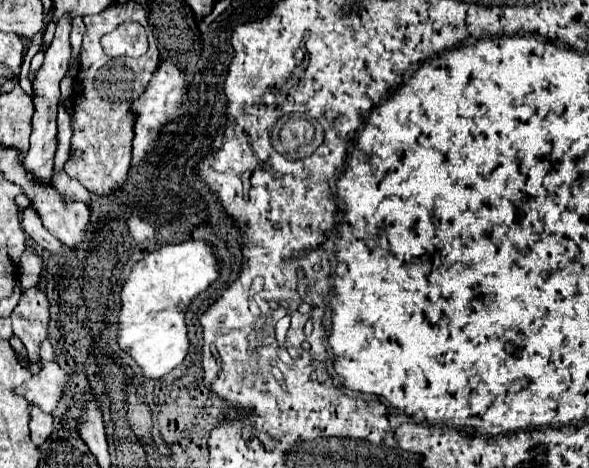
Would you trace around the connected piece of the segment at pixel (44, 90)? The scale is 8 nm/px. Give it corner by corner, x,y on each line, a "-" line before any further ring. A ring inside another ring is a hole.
63,16
63,20
57,22
55,38
53,38
51,48
45,54
45,62
33,82
33,92
35,92
33,134
31,134
31,148
27,152
27,158
23,160
23,166
29,168
31,176
35,176
35,180
43,180
45,184
53,182
53,156
55,156
55,134
57,134
55,116
57,116
57,102
59,102
59,82
69,70
69,58
71,58
69,34
71,34
71,16

